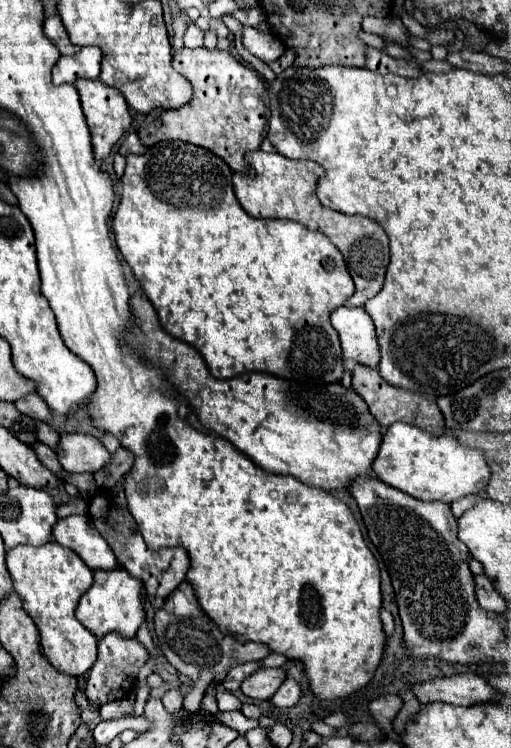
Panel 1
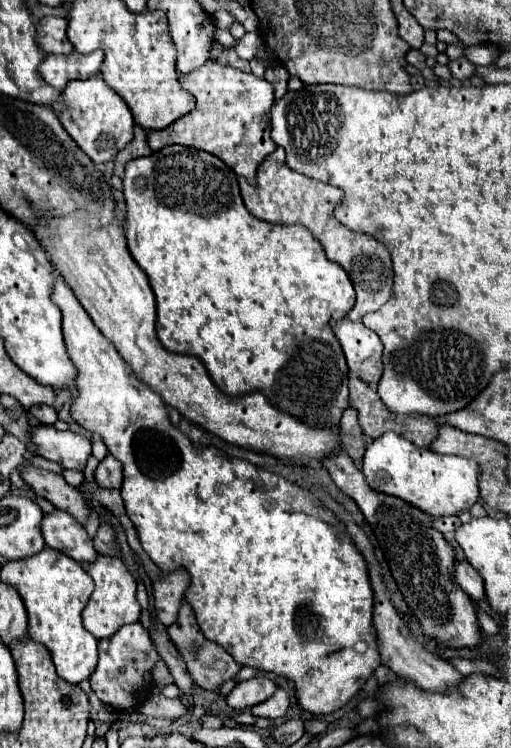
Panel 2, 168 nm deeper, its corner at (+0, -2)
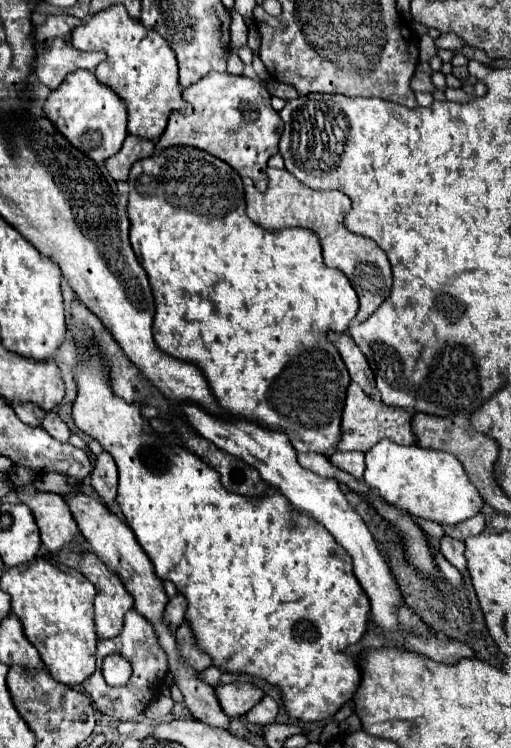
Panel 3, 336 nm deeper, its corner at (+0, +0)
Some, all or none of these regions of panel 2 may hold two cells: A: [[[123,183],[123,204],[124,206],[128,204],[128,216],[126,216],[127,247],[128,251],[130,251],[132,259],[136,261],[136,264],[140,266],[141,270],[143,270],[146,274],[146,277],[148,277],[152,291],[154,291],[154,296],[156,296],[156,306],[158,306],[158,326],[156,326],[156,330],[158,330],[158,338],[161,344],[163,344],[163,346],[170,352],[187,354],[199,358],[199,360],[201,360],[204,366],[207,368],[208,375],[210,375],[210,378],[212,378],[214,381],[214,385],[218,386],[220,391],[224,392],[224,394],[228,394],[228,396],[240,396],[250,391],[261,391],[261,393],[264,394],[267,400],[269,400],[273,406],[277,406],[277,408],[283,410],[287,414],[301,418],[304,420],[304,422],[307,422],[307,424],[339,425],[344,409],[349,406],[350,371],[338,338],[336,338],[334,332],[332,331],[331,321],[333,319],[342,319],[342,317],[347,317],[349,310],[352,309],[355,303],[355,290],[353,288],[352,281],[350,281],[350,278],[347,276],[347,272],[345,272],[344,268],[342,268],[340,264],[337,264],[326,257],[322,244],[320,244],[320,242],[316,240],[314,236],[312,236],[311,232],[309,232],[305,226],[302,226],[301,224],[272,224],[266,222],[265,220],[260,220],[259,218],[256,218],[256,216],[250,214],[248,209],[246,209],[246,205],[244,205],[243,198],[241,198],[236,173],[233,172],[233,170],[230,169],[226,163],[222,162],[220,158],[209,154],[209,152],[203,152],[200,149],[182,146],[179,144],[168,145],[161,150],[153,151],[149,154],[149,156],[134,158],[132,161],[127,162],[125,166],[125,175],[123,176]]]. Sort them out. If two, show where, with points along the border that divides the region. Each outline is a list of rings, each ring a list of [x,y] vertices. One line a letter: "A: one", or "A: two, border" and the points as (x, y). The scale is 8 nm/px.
A: one

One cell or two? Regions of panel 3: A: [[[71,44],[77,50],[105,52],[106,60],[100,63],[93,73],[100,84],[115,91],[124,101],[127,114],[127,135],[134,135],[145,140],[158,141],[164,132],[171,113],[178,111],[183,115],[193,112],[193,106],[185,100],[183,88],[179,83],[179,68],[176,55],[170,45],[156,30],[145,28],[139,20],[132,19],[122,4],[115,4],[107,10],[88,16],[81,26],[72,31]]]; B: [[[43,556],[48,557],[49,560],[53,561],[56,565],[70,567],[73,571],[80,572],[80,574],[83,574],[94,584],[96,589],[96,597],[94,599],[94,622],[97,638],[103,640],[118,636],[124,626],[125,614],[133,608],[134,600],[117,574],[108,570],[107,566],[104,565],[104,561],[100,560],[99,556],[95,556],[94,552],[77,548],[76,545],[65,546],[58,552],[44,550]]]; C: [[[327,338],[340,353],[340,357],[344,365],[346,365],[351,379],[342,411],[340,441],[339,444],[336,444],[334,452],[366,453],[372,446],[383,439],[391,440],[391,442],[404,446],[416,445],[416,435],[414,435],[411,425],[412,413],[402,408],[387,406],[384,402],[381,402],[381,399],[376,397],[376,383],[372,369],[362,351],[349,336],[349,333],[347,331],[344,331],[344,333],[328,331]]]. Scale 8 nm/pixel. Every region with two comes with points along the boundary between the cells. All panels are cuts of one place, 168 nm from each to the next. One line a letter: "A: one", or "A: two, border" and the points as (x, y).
A: one
B: one
C: two, border (351, 382), (353, 381), (368, 395), (375, 397)

